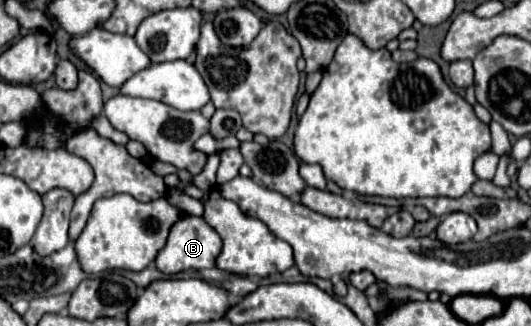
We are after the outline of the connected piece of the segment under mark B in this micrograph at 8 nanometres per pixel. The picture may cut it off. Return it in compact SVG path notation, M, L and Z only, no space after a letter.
M186 215L170 227L168 243L158 253L154 263L166 275L174 275L174 273L180 273L180 271L186 271L186 269L206 269L206 267L214 267L214 261L216 261L220 249L222 249L220 235L202 217Z

